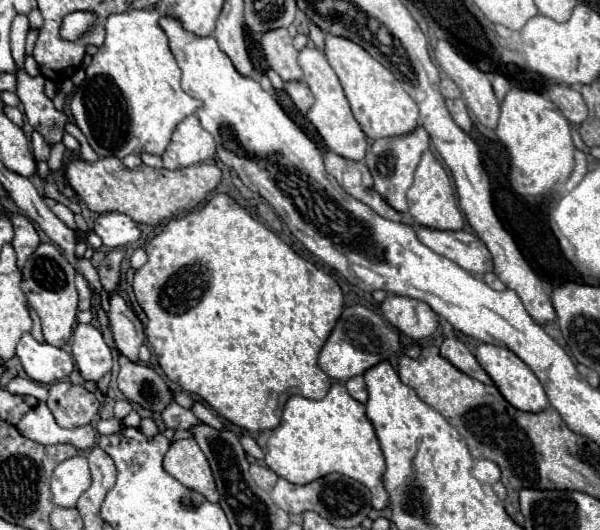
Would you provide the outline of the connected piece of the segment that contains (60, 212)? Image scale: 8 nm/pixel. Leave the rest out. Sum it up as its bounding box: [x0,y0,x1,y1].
[44,197,86,239]

